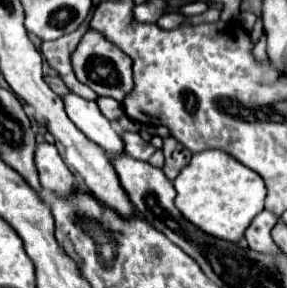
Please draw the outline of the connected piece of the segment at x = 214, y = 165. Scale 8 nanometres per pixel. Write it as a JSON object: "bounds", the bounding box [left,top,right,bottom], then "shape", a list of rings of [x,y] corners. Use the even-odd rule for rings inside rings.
{"bounds":[172,150,264,242],"shape":[[[222,150],[194,154],[172,184],[176,190],[174,204],[182,216],[218,240],[240,242],[252,218],[264,210],[264,180]]]}

